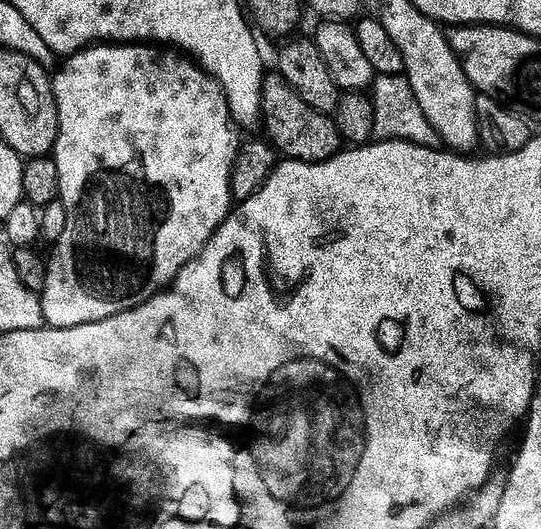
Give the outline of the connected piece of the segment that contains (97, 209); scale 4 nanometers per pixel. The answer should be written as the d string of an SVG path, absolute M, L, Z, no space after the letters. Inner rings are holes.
M92 45L85 51L64 58L62 63L63 68L53 75L60 119L60 133L55 142L53 158L61 177L59 197L65 205L65 213L69 213L69 221L65 221L65 233L61 233L59 240L53 244L55 256L50 256L47 264L47 285L41 292L41 298L44 324L57 329L69 329L105 321L109 317L140 307L160 291L166 291L185 264L202 253L205 245L233 210L230 183L241 146L241 131L231 114L223 86L194 59L178 50L168 49L163 45Z

